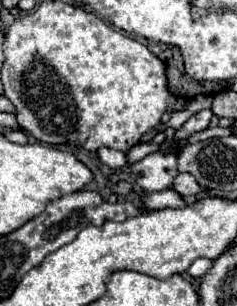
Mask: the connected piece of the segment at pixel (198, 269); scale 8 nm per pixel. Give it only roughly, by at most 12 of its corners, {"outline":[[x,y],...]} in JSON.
{"outline":[[199,258],[189,266],[193,278],[203,278],[213,262]]}

